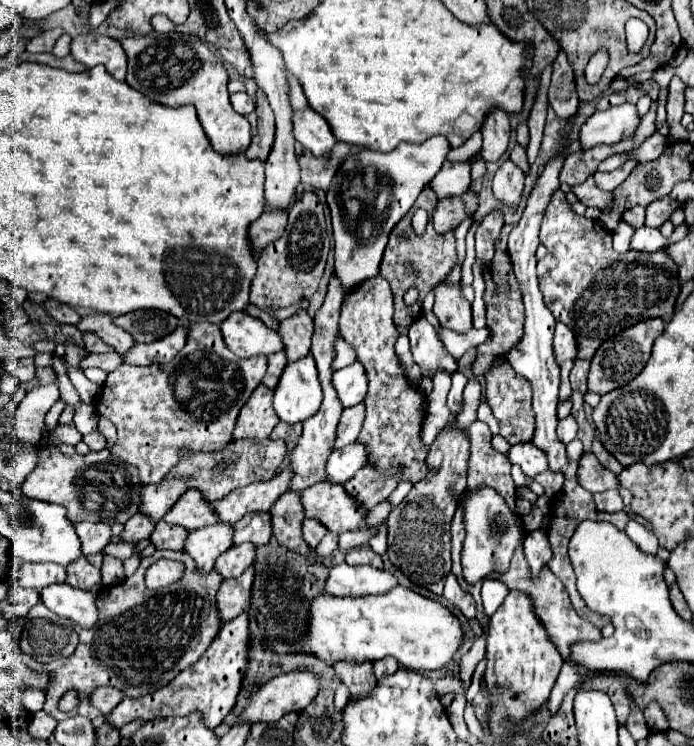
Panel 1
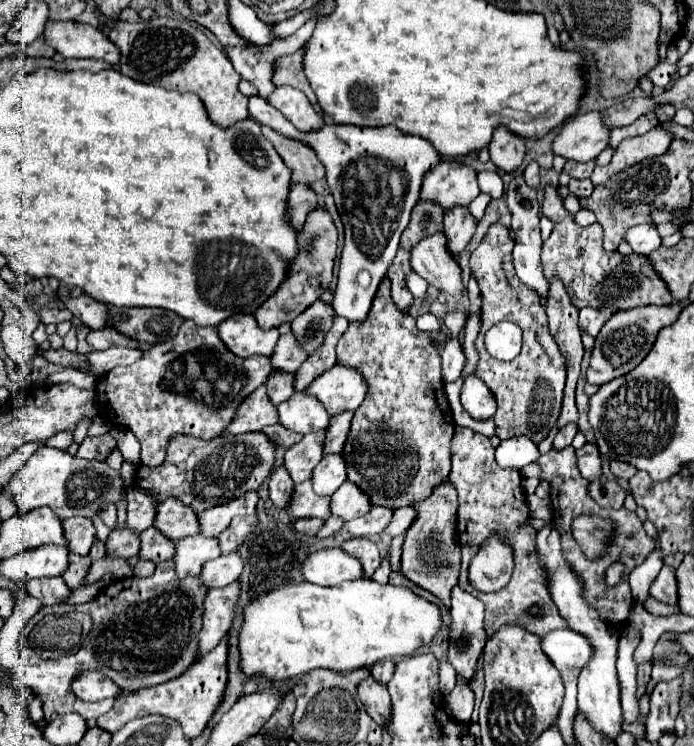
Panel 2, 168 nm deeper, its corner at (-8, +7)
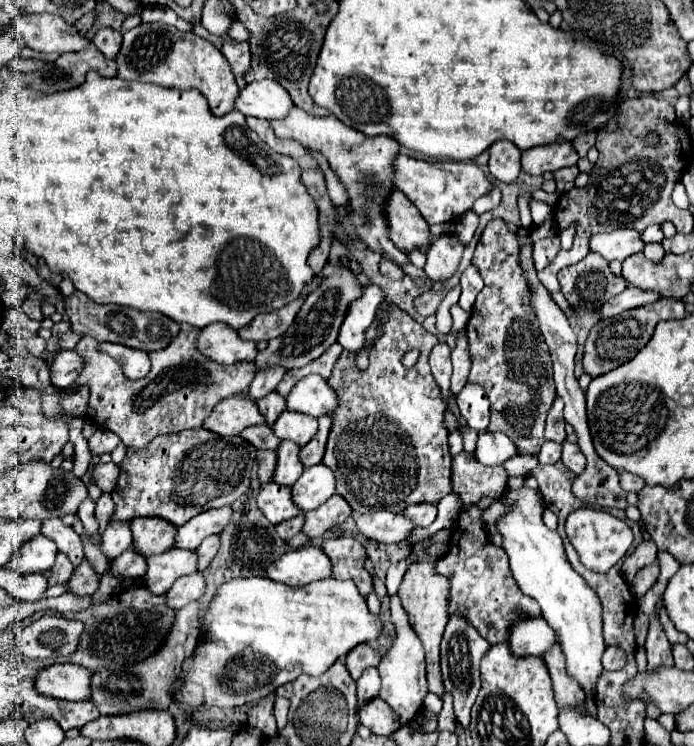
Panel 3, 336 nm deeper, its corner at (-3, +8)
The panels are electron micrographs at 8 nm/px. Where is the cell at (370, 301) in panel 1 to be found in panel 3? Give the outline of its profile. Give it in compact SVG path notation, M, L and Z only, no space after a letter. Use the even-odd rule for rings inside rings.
M383 301L381 307L389 317L387 321L375 319L367 329L367 345L371 343L369 365L365 369L359 369L355 363L359 353L343 351L329 379L331 387L341 399L341 405L331 413L333 427L329 433L323 463L335 473L337 493L345 497L357 513L401 513L407 505L413 503L437 505L445 495L451 493L451 453L447 445L449 431L445 425L445 415L449 413L449 409L429 367L429 353L439 343L439 335L429 333L395 303ZM411 349L419 351L419 359L413 367L405 367L401 359Z

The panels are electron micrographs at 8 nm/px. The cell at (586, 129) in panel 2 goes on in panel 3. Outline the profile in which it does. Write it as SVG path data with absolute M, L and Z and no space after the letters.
M571 141L551 143L551 147L533 147L523 151L521 165L531 175L541 175L545 171L555 171L561 167L577 165L579 155Z

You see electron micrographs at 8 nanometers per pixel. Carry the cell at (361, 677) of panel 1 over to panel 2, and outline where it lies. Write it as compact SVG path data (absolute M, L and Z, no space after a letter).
M368 678L360 684L358 696L360 696L366 712L372 716L372 720L384 728L390 722L390 714L392 714L392 702L390 702L386 686L376 684L372 678Z

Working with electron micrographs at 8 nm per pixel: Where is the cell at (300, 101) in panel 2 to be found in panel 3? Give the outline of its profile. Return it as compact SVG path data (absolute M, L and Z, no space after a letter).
M271 79L249 83L245 89L241 89L235 105L243 115L261 119L283 119L287 117L291 107L295 107L295 103L291 103L291 97L287 95L287 89L279 87L279 83Z

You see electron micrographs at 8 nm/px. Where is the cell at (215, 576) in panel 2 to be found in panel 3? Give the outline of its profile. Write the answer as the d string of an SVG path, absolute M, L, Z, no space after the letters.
M197 571L195 575L185 575L183 579L177 579L175 585L167 591L167 605L171 609L181 609L187 603L199 599L205 591L205 577L201 571Z

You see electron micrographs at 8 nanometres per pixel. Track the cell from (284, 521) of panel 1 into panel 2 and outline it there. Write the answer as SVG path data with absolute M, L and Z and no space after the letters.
M278 466L272 476L270 476L270 500L276 504L276 506L282 506L288 504L288 492L292 492L292 478L288 476L286 468L284 466Z

